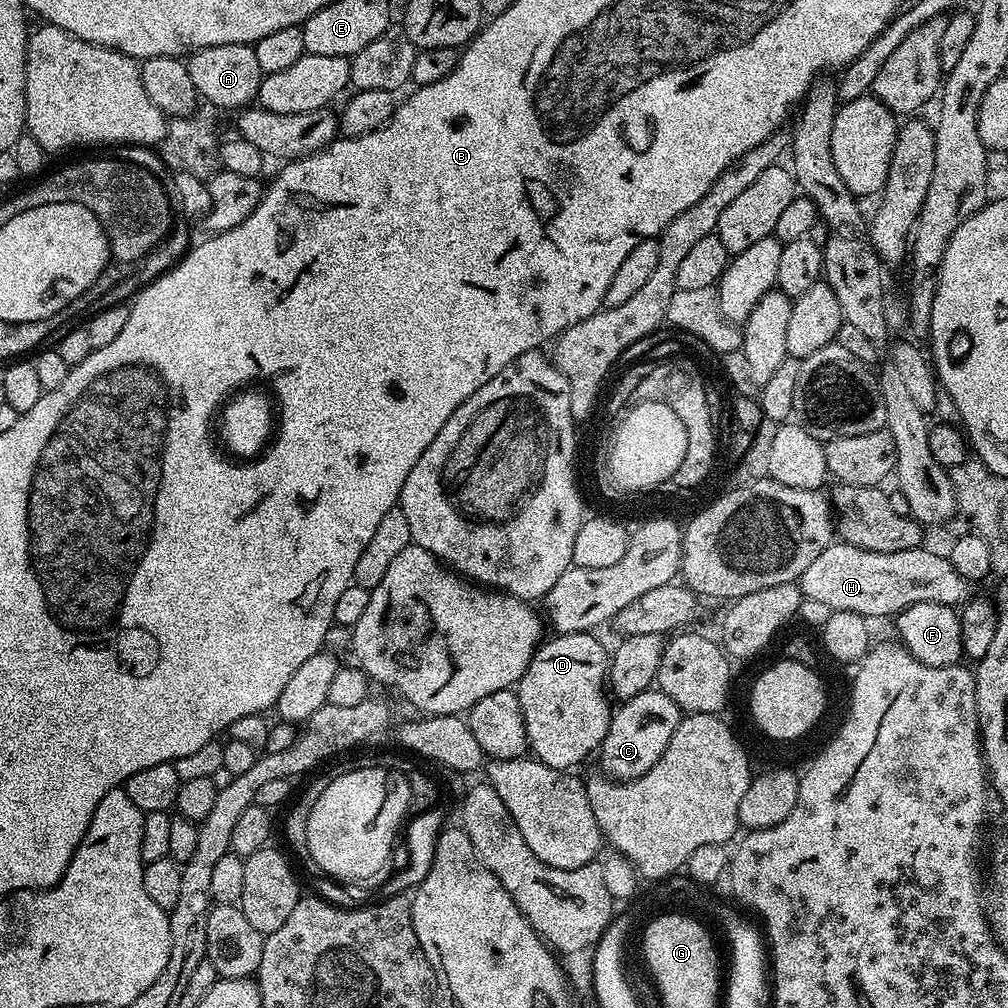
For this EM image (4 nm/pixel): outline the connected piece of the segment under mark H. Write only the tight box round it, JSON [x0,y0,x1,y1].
[800,542,969,617]

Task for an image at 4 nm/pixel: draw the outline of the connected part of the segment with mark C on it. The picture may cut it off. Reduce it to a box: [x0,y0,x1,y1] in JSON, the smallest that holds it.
[598,690,682,782]

